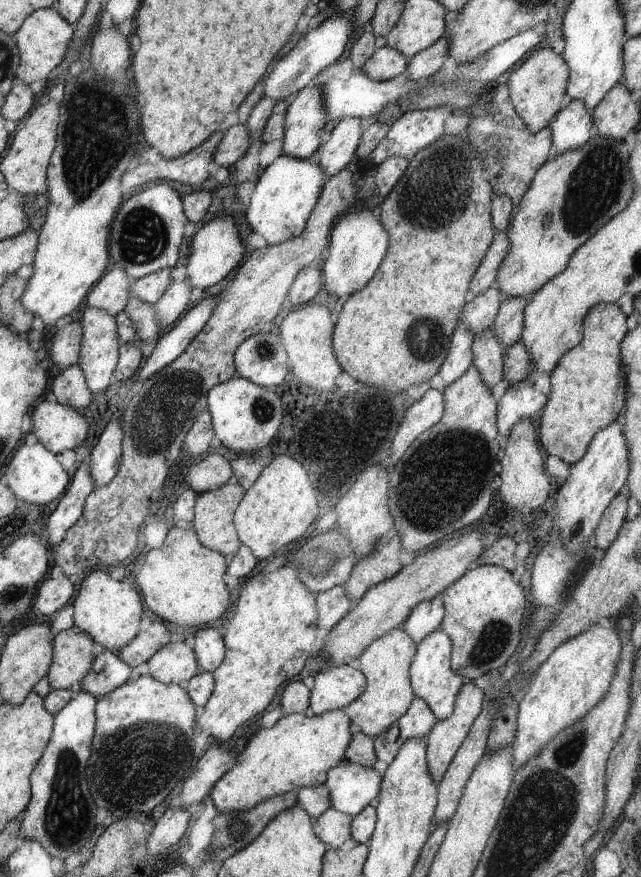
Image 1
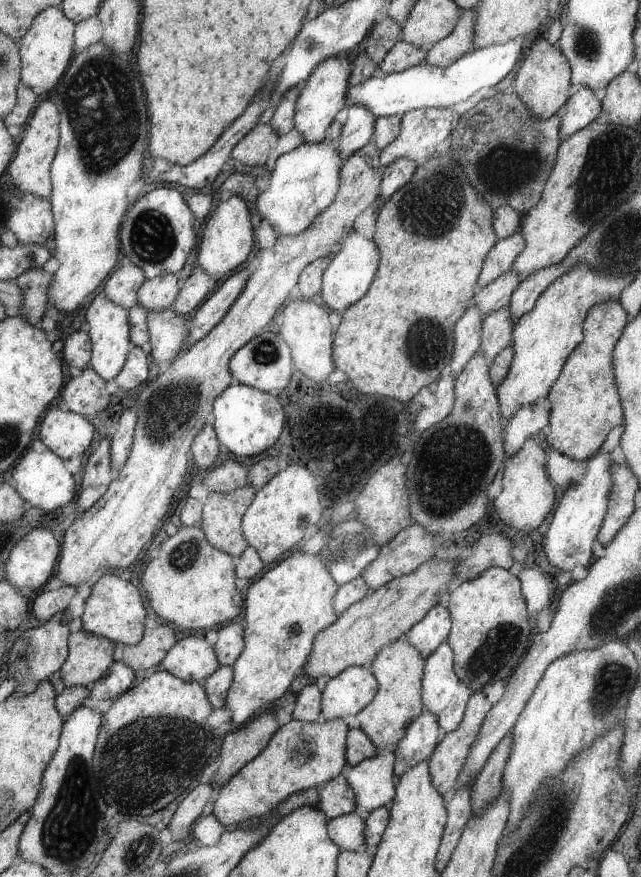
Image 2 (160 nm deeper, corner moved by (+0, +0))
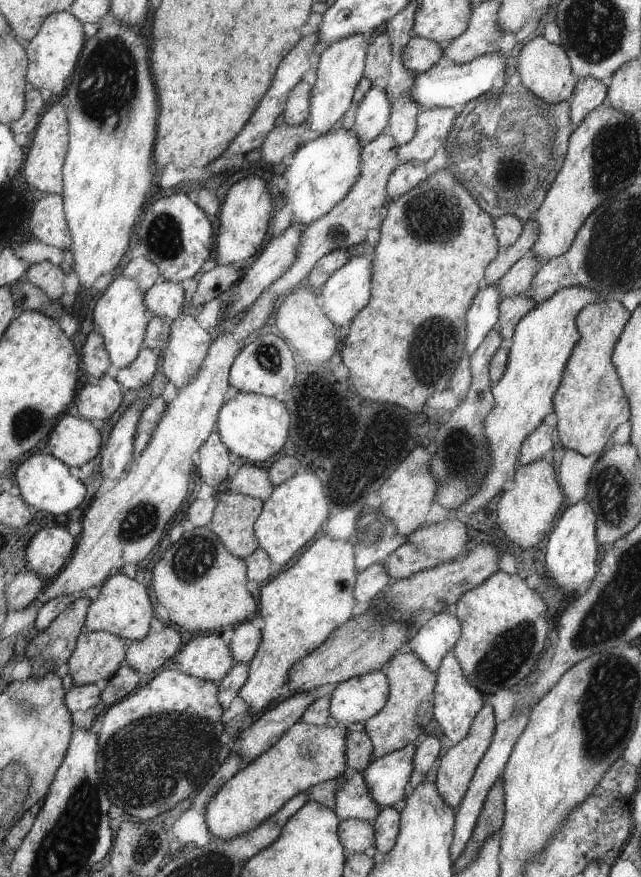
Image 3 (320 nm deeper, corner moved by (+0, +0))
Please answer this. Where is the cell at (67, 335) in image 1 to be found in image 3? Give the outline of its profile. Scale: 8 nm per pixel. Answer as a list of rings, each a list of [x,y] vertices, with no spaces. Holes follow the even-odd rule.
[[[95,329],[90,332],[80,348],[82,355],[82,370],[83,374],[86,376],[86,383],[95,385],[106,372],[112,372],[104,337],[100,334],[100,331]]]

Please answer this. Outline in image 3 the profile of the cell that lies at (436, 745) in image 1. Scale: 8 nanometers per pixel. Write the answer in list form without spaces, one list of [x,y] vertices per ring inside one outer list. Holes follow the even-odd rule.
[[[485,703],[482,710],[478,712],[473,720],[473,726],[466,738],[442,756],[440,766],[438,766],[438,776],[436,778],[436,788],[438,794],[444,799],[444,802],[452,808],[461,806],[462,799],[465,798],[466,791],[469,790],[473,776],[476,774],[478,763],[484,758],[486,751],[489,750],[490,743],[493,742],[493,736],[496,734],[496,722],[493,708]]]

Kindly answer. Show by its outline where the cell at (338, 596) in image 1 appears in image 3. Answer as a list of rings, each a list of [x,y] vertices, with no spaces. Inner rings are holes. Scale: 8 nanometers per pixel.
[[[374,563],[365,568],[357,576],[357,584],[353,595],[357,602],[372,602],[386,588],[391,576],[384,563]]]

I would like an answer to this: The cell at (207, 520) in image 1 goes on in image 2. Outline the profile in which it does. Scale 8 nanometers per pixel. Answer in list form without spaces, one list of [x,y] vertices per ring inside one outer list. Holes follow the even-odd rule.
[[[252,486],[229,493],[210,493],[203,506],[200,528],[210,544],[222,552],[239,557],[249,546],[244,535],[243,516],[257,494]]]

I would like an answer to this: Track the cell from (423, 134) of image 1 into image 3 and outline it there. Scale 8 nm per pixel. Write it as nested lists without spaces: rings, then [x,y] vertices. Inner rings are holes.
[[[434,107],[422,111],[417,116],[417,135],[398,147],[399,162],[426,163],[430,160],[440,146],[445,146],[456,118],[456,111],[452,107]]]

